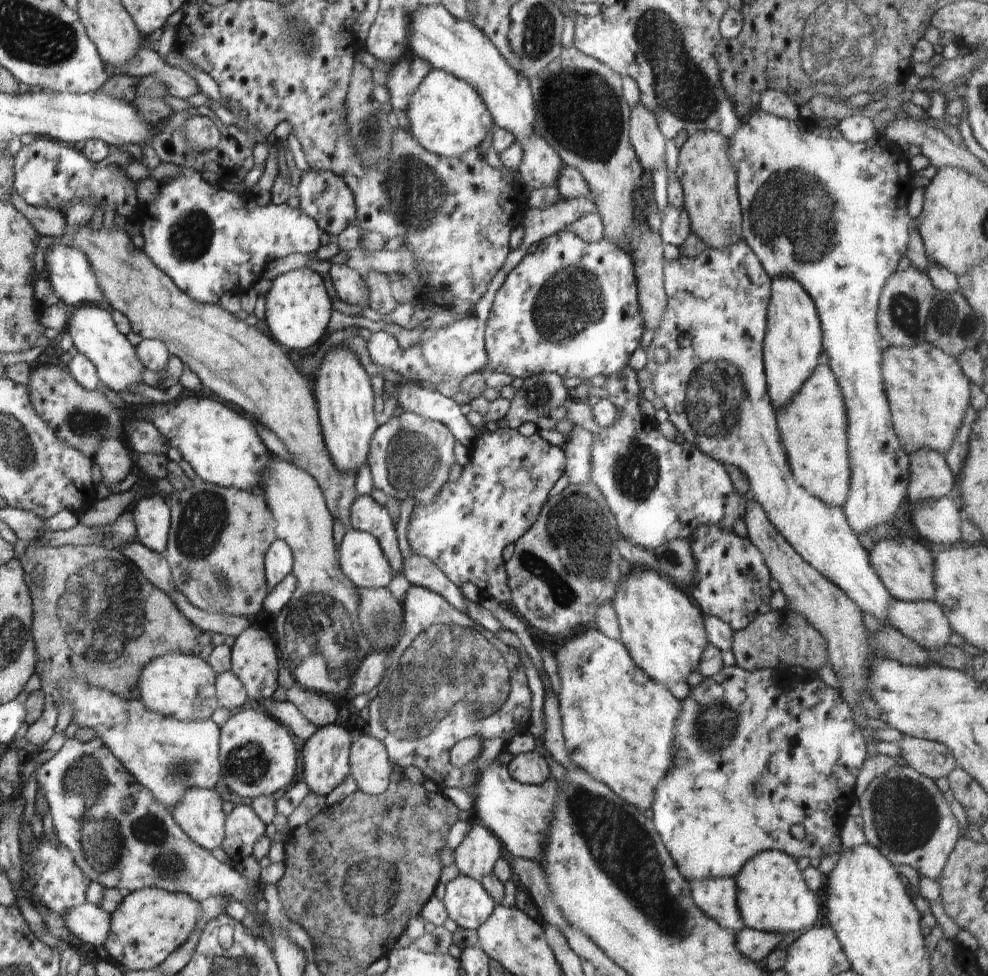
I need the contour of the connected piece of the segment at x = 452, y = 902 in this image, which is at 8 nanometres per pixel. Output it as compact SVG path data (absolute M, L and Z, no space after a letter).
M460 874L445 886L442 901L447 915L460 928L473 931L490 918L497 905L480 881Z

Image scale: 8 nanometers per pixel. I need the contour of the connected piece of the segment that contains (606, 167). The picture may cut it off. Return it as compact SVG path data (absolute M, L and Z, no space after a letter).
M562 47L560 54L543 68L536 76L528 78L533 96L535 119L533 130L558 153L564 165L574 167L588 183L590 200L599 211L604 225L603 238L621 248L622 242L628 242L629 255L633 258L635 268L639 311L645 330L654 332L660 328L664 311L667 306L667 296L663 285L663 255L664 244L660 235L654 232L646 222L636 223L634 210L629 209L632 194L642 184L644 169L639 163L629 137L629 120L631 108L622 94L621 76L607 64L597 58L582 54L576 47Z

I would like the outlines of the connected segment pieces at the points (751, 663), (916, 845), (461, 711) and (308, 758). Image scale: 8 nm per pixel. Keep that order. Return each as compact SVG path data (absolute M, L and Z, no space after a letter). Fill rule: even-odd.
M790 608L770 610L752 619L746 627L734 631L731 650L735 664L747 671L774 669L785 664L818 672L824 665L829 664L824 635L800 613Z
M910 765L890 767L888 772L876 776L864 793L856 798L861 808L860 818L863 820L867 843L876 847L893 865L908 864L917 870L920 877L938 879L949 854L961 837L960 825L944 797L933 779L916 772Z
M410 585L410 588L406 591L406 594L402 598L403 610L400 615L400 620L397 623L397 641L393 648L387 652L387 666L383 674L383 678L380 679L378 688L376 688L376 694L371 698L368 703L369 708L369 720L367 721L367 733L371 737L377 738L385 746L388 758L394 767L406 767L416 766L426 779L430 779L439 786L449 786L452 788L459 788L466 791L470 791L473 788L474 781L479 775L479 770L490 764L492 761L497 760L497 757L506 749L506 738L504 736L510 736L510 734L520 734L524 732L524 722L526 722L526 730L531 728L530 720L530 705L531 694L528 689L528 681L526 679L525 669L522 666L517 650L514 647L508 646L493 632L487 631L484 627L481 627L478 623L474 623L473 620L463 612L460 612L457 608L454 608L447 600L444 600L440 594L430 590L426 587L418 585ZM477 736L481 738L481 747L478 756L472 762L467 765L458 768L454 766L449 759L451 747L456 744L456 739Z
M329 724L318 727L316 732L308 738L302 748L304 755L304 776L309 790L317 795L326 797L336 786L351 774L349 754L351 751L350 733L341 725Z

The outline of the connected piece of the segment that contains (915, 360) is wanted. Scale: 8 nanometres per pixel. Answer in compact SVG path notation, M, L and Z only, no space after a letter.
M924 340L910 348L885 346L882 362L884 390L891 412L893 429L900 444L908 454L919 448L928 447L944 455L962 424L966 409L970 407L969 380L962 372L956 358Z

